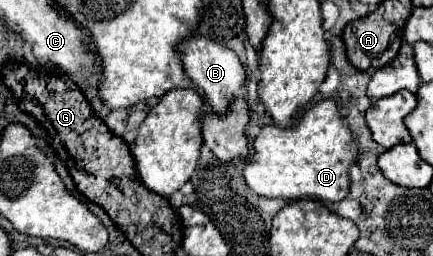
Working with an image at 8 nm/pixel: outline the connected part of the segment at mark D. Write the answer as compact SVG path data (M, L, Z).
M333 99L319 101L291 127L263 127L255 139L255 155L243 169L247 185L263 197L343 201L351 185L349 169L359 159L357 141L347 127Z

